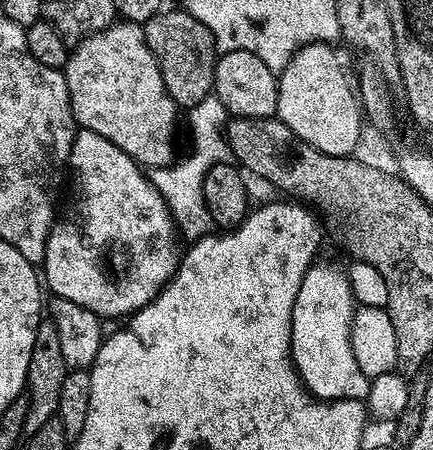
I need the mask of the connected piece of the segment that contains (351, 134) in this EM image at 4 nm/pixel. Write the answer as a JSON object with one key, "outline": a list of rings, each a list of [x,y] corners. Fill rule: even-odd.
{"outline":[[[308,44],[290,60],[285,70],[279,73],[277,94],[277,119],[282,120],[297,137],[306,144],[332,157],[349,156],[356,147],[358,132],[364,123],[360,106],[344,68],[329,44]]]}

